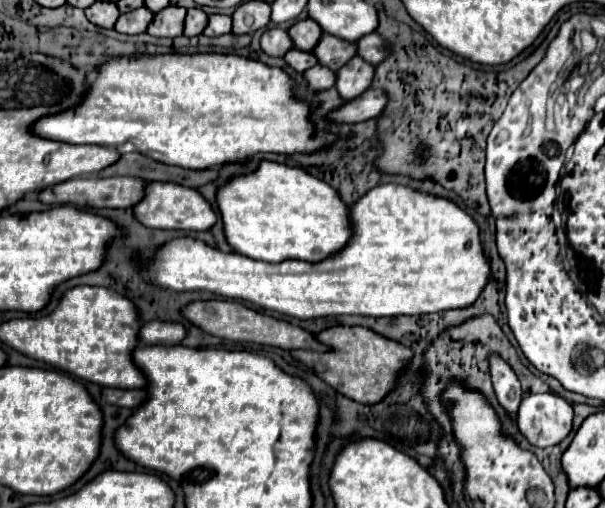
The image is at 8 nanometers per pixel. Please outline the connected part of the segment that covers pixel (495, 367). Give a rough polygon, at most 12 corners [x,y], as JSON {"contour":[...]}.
{"contour":[[490,354],[498,402],[516,416],[520,382],[500,354]]}

